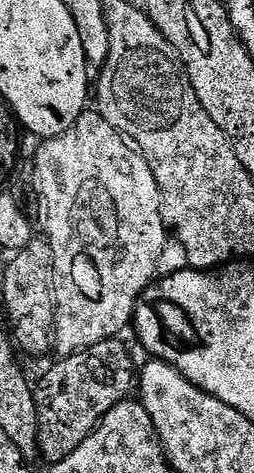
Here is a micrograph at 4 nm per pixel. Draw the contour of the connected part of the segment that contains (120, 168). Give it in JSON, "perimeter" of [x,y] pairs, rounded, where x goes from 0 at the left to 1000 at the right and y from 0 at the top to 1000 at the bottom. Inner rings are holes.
{"perimeter":[[[331,237],[299,254],[299,262],[283,262],[283,271],[268,271],[268,279],[252,279],[232,292],[189,292],[161,302],[165,309],[150,317],[150,328],[134,334],[134,376],[150,383],[150,402],[165,408],[165,421],[150,427],[150,461],[165,467],[161,493],[173,497],[185,512],[197,514],[205,533],[213,535],[213,569],[205,573],[205,603],[213,607],[213,710],[205,717],[205,732],[217,742],[232,740],[232,751],[272,753],[283,748],[319,748],[327,744],[366,742],[370,732],[386,732],[429,725],[437,719],[461,717],[465,706],[492,689],[516,687],[528,670],[528,655],[543,649],[543,632],[555,630],[571,617],[575,607],[594,603],[610,594],[614,581],[622,579],[622,550],[630,545],[630,533],[646,533],[646,516],[661,507],[661,488],[646,465],[638,463],[638,416],[630,414],[630,397],[614,389],[614,372],[598,364],[598,355],[579,347],[575,336],[559,332],[555,323],[535,321],[531,311],[516,307],[508,298],[484,285],[465,281],[457,271],[441,271],[441,262],[425,262],[425,254],[409,254],[409,245],[382,237]]]}

